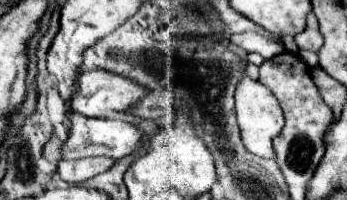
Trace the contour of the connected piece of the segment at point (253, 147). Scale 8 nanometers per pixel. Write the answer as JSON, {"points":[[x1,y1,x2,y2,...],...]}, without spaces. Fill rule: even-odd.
{"points":[[245,75,243,81,237,85,235,109,237,109,239,127,241,127,241,139,243,139,243,145,247,147,247,151,257,157,263,157,263,159,273,159,275,157,273,139,283,129,285,119,279,109,279,103,275,101,275,97,271,97,269,89,265,89,265,85,261,85,259,81,253,81]]}

